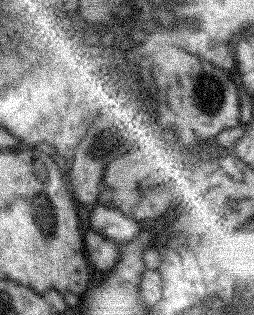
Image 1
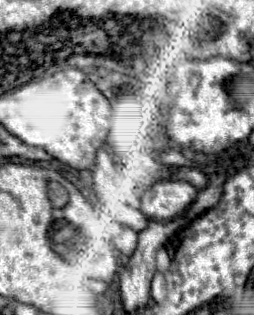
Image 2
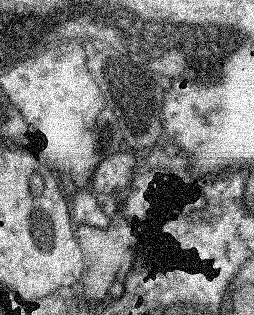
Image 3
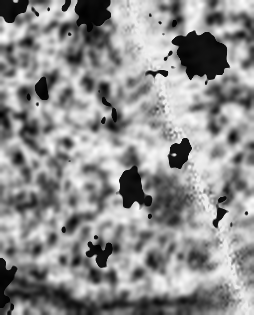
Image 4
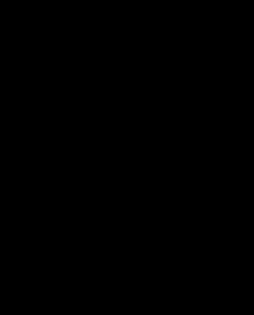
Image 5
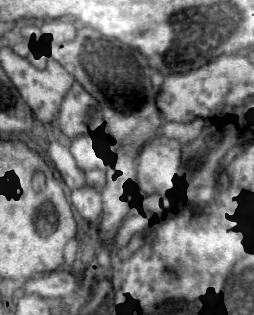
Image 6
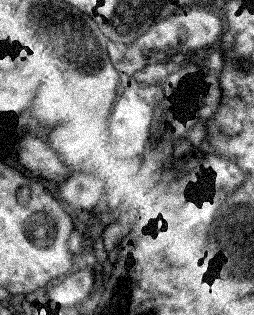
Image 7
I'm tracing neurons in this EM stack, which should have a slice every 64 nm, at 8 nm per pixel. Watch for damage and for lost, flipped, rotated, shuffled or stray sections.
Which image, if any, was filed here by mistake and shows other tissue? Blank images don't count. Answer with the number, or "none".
4

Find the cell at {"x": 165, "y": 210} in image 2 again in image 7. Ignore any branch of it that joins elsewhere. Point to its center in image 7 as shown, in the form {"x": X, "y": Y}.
{"x": 130, "y": 117}

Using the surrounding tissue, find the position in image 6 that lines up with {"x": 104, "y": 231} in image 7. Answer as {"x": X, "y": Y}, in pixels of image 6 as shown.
{"x": 102, "y": 240}

